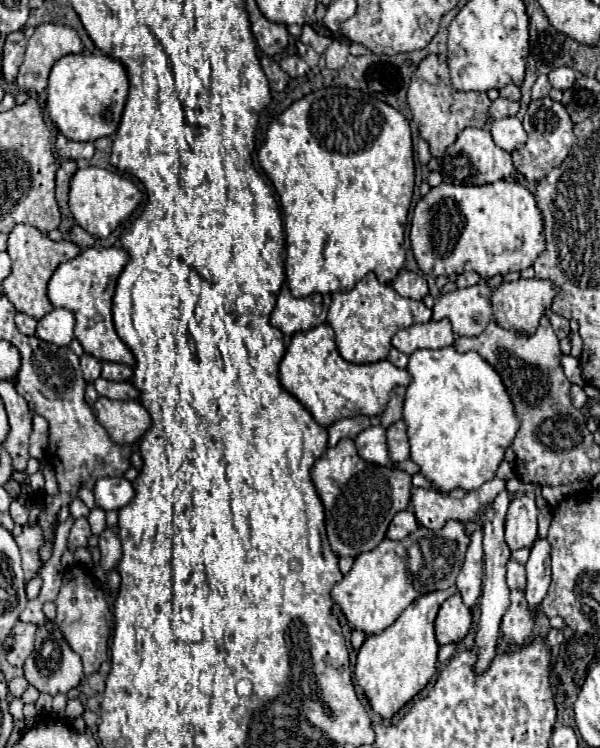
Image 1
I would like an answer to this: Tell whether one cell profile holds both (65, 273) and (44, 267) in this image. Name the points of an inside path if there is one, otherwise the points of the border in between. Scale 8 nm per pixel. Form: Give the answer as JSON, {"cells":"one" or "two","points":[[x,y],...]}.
{"cells":"two","points":[[53,309],[47,295],[50,278],[52,278],[55,269],[60,264],[74,260],[76,256],[81,254],[81,251]]}

